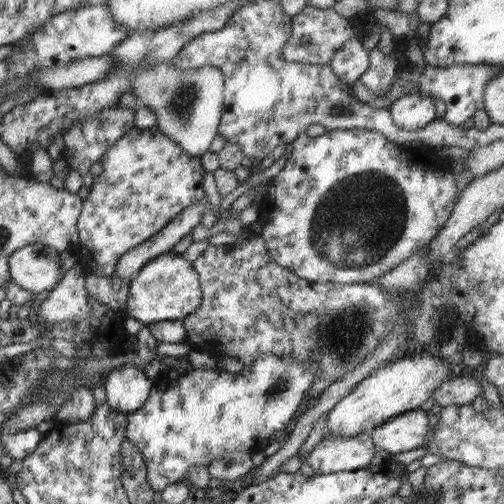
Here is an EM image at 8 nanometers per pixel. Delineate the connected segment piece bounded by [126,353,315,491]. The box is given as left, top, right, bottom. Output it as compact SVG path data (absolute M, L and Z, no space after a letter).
M270 353L258 357L258 359L250 365L245 365L240 373L222 371L218 367L210 368L209 370L208 368L200 367L196 369L194 368L192 371L180 375L178 380L169 379L167 375L163 375L158 377L158 380L153 381L152 390L150 391L146 402L142 405L142 408L128 414L126 438L134 443L134 445L138 447L138 451L143 455L146 464L146 477L148 477L150 487L152 487L152 490L154 491L161 491L169 484L186 482L186 471L188 471L188 467L192 465L204 465L206 467L212 462L212 460L219 458L224 452L233 452L234 450L254 452L256 449L262 448L267 441L270 441L274 431L284 430L288 424L292 422L292 418L294 418L298 406L300 406L305 399L304 394L308 392L308 388L312 386L312 382L314 381L314 369L312 369L312 366L308 365L308 363L298 361L290 361L290 363L286 363L284 357L280 358L278 355Z

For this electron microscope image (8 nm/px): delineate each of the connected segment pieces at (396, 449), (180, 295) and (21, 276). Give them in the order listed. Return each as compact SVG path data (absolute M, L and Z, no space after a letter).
M420 408L390 417L374 427L370 435L377 449L388 451L394 457L425 444L429 424L427 412Z
M168 252L145 264L129 281L126 316L144 325L165 321L184 321L202 302L199 274L182 255Z
M28 244L8 256L10 278L34 295L52 290L62 280L60 255L44 244Z

